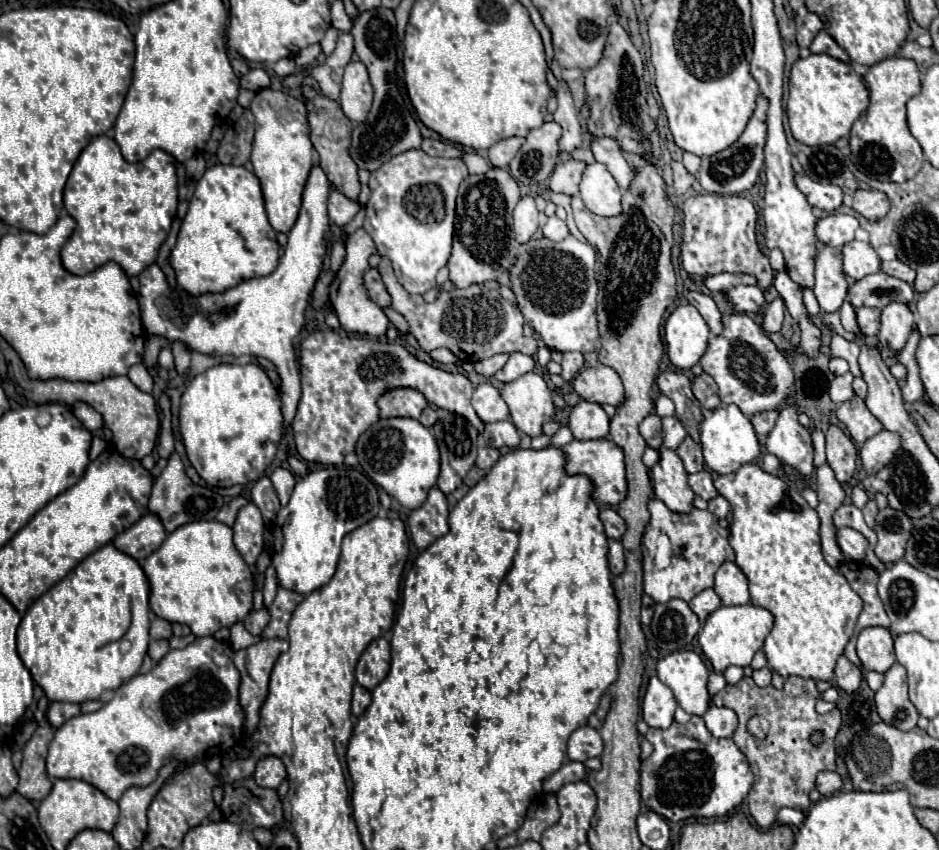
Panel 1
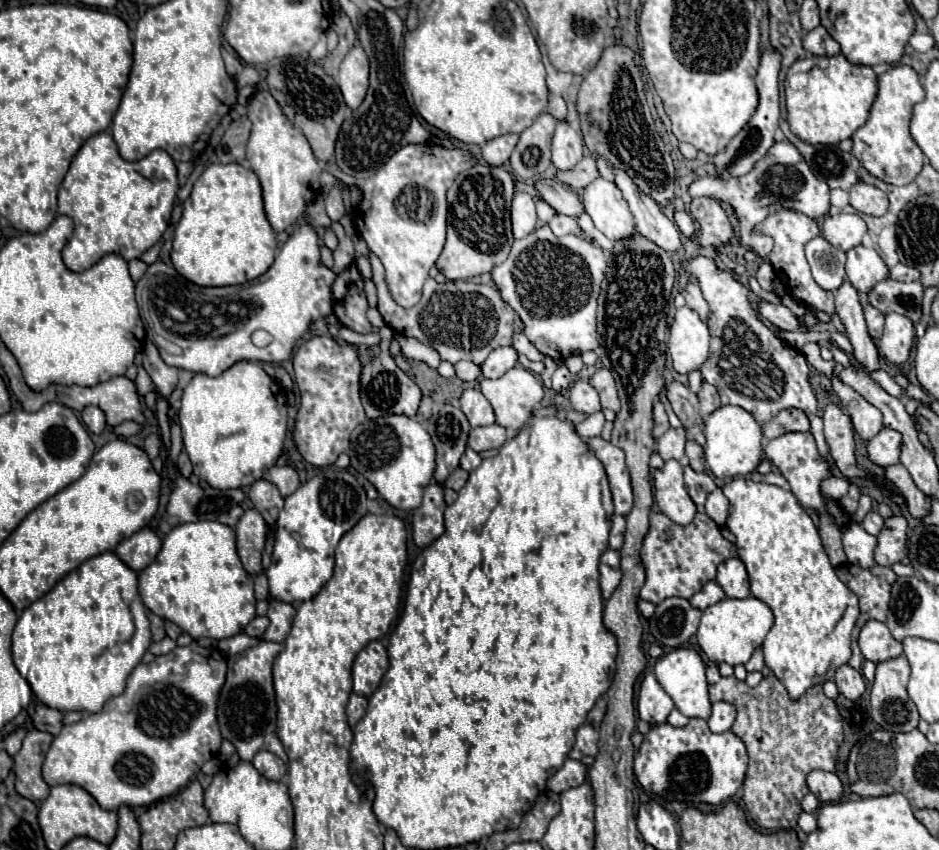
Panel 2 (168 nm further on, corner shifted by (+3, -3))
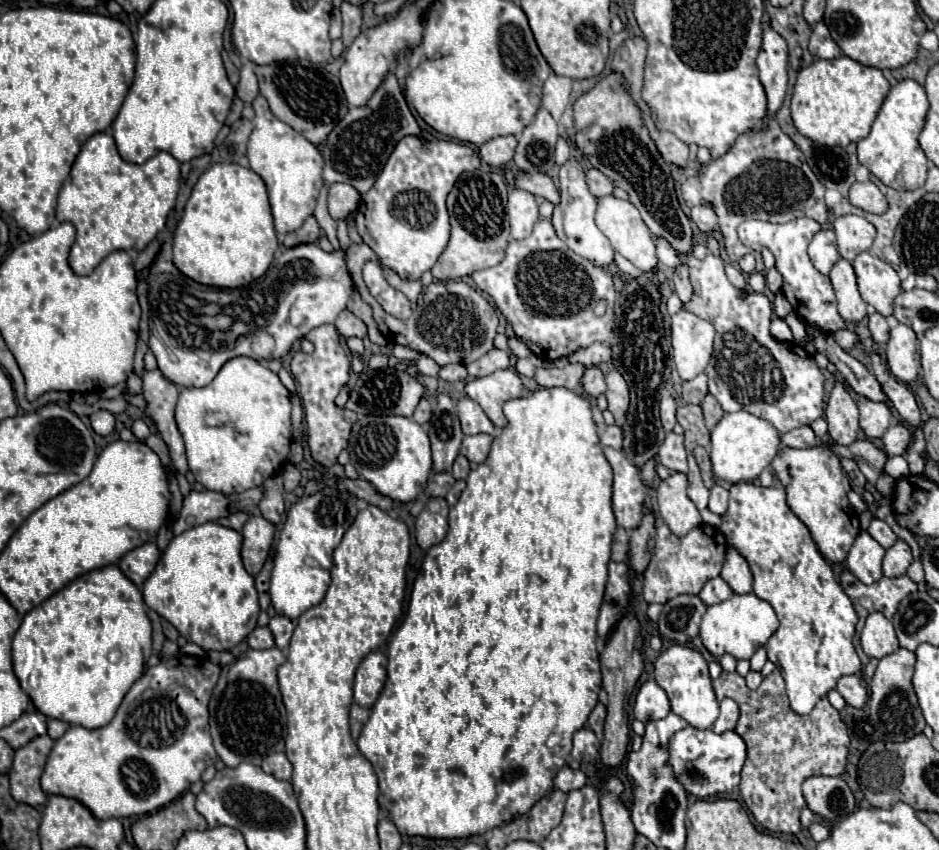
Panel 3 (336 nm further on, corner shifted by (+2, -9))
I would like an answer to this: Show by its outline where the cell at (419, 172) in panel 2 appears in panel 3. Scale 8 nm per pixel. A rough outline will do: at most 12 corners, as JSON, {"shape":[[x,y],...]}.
{"shape":[[402,138],[362,196],[356,224],[380,262],[364,280],[408,318],[392,288],[432,270],[450,236],[446,196],[478,152]]}

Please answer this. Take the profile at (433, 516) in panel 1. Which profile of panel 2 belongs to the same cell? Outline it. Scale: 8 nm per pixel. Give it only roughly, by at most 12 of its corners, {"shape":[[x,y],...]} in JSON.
{"shape":[[443,486],[425,488],[413,512],[413,540],[429,546],[445,532]]}

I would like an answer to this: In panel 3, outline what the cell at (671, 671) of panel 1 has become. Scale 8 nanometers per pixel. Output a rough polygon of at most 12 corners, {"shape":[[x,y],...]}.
{"shape":[[672,644],[654,664],[674,714],[712,728],[718,700],[700,652]]}

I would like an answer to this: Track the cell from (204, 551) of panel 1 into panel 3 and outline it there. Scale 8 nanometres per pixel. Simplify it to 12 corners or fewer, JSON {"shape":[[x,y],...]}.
{"shape":[[206,522],[174,536],[146,606],[204,650],[256,628],[242,534]]}

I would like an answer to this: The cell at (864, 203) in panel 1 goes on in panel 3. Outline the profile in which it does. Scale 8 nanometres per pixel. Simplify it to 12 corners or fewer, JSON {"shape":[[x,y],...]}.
{"shape":[[854,182],[848,200],[870,214],[888,202],[874,182]]}

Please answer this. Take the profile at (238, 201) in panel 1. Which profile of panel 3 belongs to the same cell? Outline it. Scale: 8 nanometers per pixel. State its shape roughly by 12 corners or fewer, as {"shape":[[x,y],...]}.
{"shape":[[212,164],[174,232],[174,266],[242,288],[278,248],[262,178]]}

